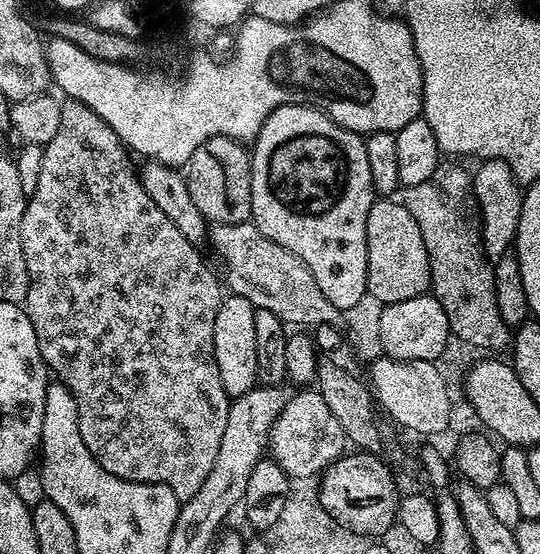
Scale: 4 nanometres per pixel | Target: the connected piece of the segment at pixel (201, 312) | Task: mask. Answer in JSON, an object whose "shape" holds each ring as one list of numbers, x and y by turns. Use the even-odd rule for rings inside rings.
{"shape":[[65,98,61,102,59,132,55,132,55,140,47,143,40,154,41,167,37,170,37,183,31,186,21,221,21,243,29,273,29,291,23,309,35,328,41,359,56,379,75,396,79,436,83,436,87,452,95,456,103,469,111,472,111,476,119,476,128,482,150,482,171,488,178,503,191,500,191,496,203,488,203,480,207,480,211,468,215,468,215,456,219,456,219,443,223,441,223,428,227,428,227,412,231,401,229,393,223,388,223,380,219,380,219,364,215,360,213,343,215,316,219,316,223,297,222,283,217,283,216,276,201,259,202,251,192,246,184,238,183,232,179,232,171,220,167,220,159,204,147,196,138,171,135,166,133,170,129,163,131,154,125,143,94,110,87,108,87,104,74,98]]}

